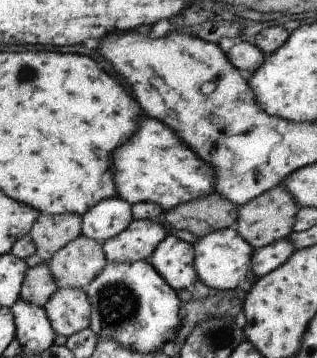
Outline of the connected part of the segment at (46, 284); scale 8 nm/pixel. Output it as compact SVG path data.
M45 261L38 266L28 267L24 280L20 284L18 299L34 306L43 307L54 292L56 285L51 277L48 265Z

